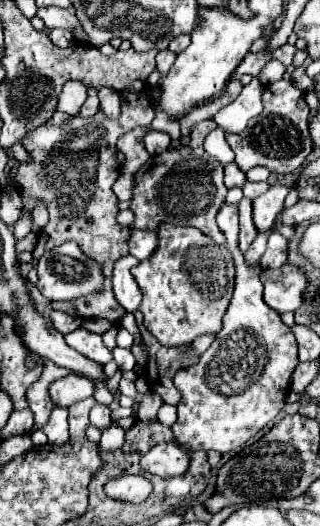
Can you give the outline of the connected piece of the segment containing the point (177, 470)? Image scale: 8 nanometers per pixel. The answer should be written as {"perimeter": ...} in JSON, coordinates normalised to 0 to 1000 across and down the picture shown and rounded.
{"perimeter":[[[697,388],[684,407],[678,407],[678,430],[709,452],[709,471],[734,494],[741,506],[741,525],[734,525],[734,559],[722,567],[716,589],[697,605],[697,624],[678,635],[678,646],[628,673],[622,688],[609,696],[572,700],[547,711],[541,726],[547,738],[566,745],[566,760],[553,768],[553,802],[534,810],[541,833],[553,844],[534,840],[497,840],[484,844],[447,871],[441,871],[441,890],[466,901],[528,909],[528,905],[572,905],[591,890],[597,859],[616,856],[678,856],[678,859],[747,857],[763,852],[788,833],[828,814],[834,802],[859,797],[891,772],[891,753],[903,749],[903,726],[916,715],[916,703],[928,700],[928,646],[903,631],[903,620],[891,620],[872,605],[872,597],[841,586],[822,574],[822,540],[809,532],[816,513],[809,510],[778,510],[753,475],[741,471],[741,388]]]}

